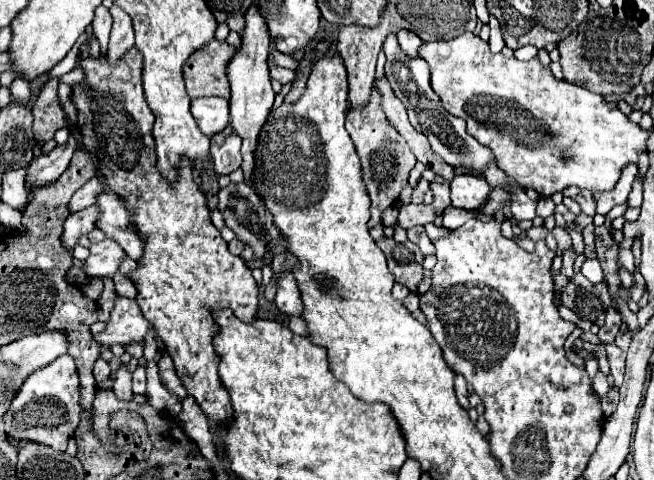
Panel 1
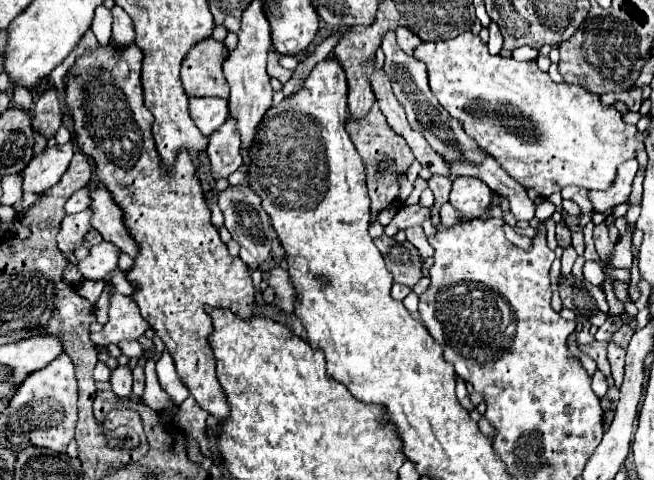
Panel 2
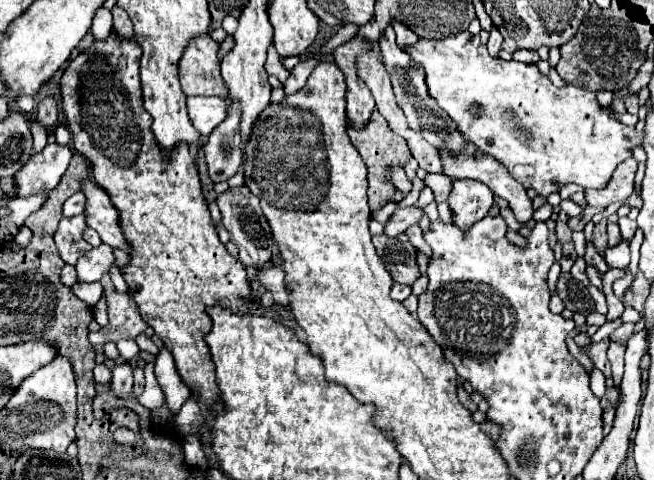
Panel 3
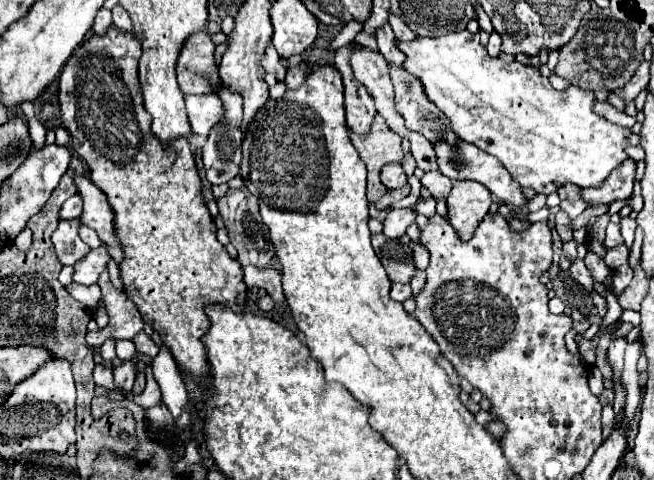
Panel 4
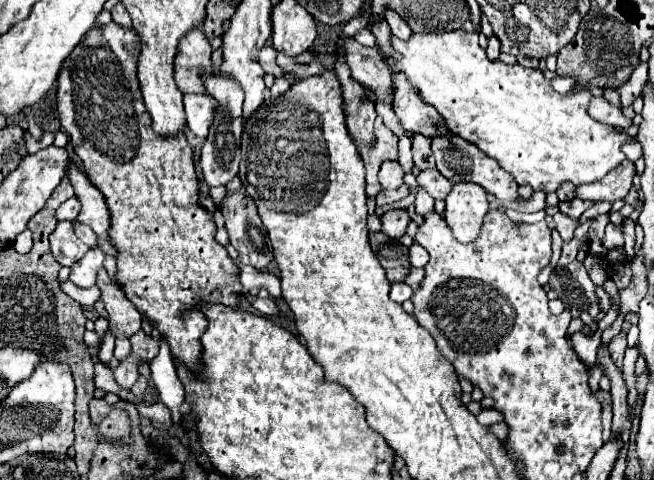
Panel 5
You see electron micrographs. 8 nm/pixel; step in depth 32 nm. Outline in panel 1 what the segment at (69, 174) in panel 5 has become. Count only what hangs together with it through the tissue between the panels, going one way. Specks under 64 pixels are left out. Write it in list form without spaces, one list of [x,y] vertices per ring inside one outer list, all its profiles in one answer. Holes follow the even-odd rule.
[[[106,186],[104,192],[98,194],[96,198],[96,208],[98,208],[98,218],[96,218],[96,228],[100,228],[106,238],[112,238],[122,246],[122,250],[138,260],[140,252],[144,250],[144,240],[132,232],[132,224],[128,220],[128,208],[116,200],[116,194]]]

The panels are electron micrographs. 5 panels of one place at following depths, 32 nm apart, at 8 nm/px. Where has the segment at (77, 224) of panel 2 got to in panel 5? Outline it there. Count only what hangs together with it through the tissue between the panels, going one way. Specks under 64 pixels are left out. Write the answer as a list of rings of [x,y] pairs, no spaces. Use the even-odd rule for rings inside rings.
[[[58,222],[56,230],[50,234],[50,250],[56,262],[60,262],[62,266],[72,266],[90,248],[82,240],[76,238],[70,222]]]

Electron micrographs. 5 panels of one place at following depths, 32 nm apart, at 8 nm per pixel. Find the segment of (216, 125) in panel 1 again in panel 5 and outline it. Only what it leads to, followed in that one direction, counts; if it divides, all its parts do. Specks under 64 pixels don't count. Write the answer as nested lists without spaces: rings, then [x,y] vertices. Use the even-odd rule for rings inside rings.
[[[184,94],[184,112],[186,112],[186,124],[190,132],[204,138],[208,136],[208,128],[212,124],[212,100],[208,100],[204,94]]]

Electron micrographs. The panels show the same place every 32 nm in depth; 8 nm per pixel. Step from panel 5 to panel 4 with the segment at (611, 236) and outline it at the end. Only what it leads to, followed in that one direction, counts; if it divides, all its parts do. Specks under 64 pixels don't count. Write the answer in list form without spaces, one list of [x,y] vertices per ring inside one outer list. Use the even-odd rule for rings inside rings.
[[[608,224],[606,226],[606,238],[604,238],[604,246],[606,248],[614,248],[614,246],[620,246],[624,244],[624,238],[620,234],[620,226],[618,224]]]

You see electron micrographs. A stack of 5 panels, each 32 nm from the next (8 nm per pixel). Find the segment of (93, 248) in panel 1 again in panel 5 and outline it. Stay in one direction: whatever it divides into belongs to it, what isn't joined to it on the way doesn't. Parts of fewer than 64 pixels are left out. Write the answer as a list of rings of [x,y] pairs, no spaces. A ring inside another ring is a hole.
[[[92,248],[70,268],[70,280],[80,288],[90,288],[96,282],[96,272],[102,268],[104,254],[98,248]]]

